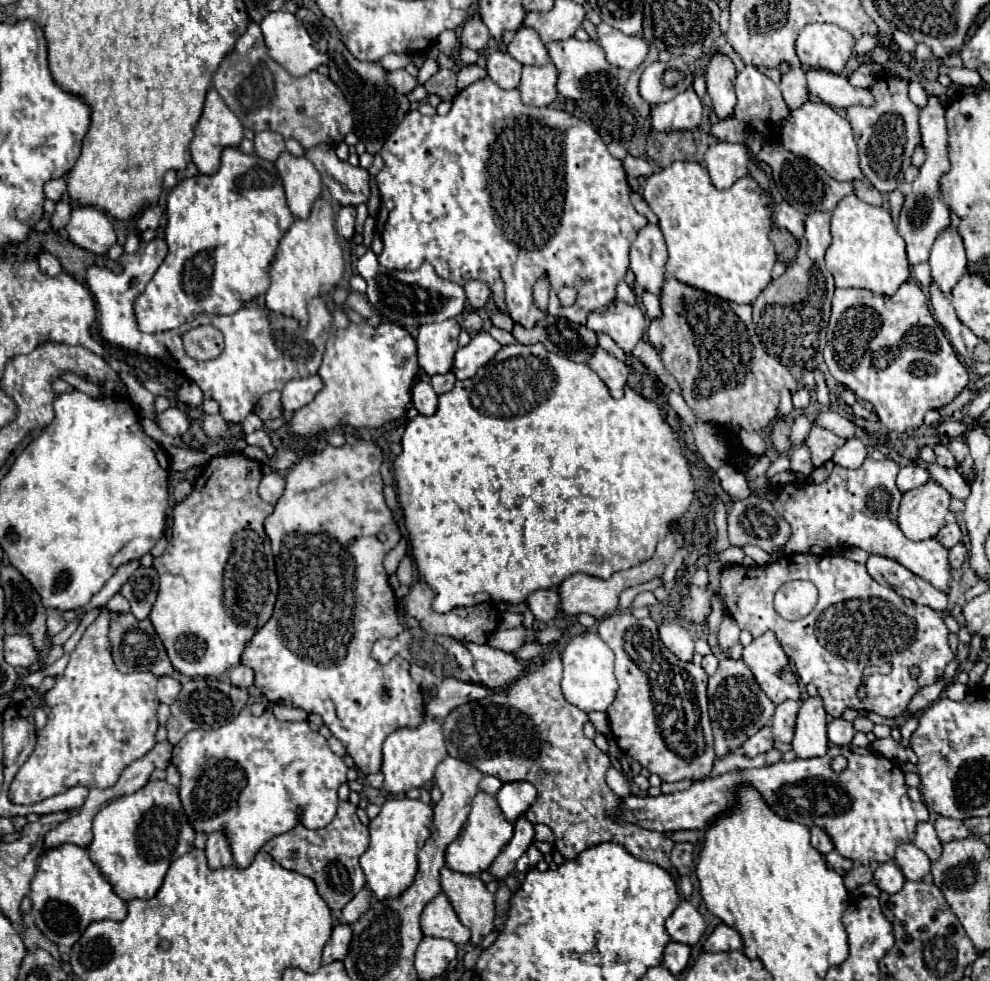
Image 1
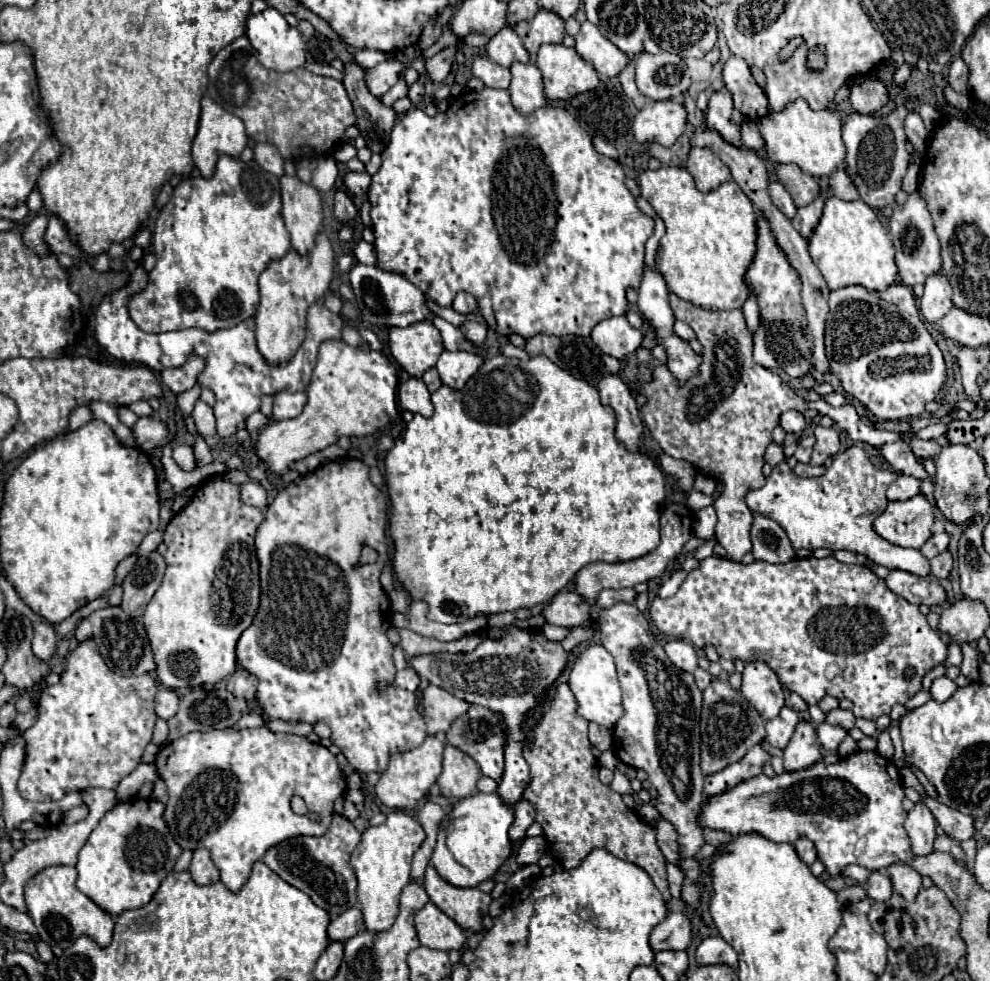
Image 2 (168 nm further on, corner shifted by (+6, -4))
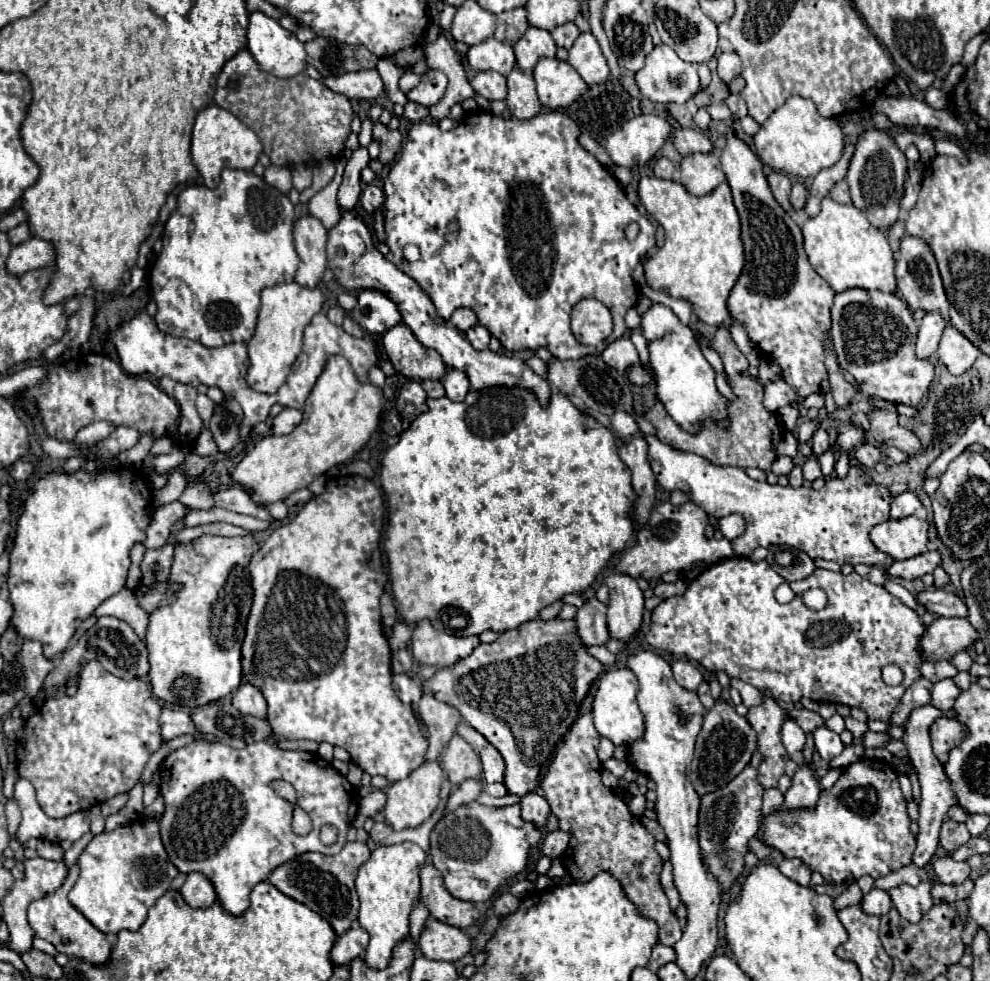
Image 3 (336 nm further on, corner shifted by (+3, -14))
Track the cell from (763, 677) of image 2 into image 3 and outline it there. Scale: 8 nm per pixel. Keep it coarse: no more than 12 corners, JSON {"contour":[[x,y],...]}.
{"contour":[[772,696],[752,706],[756,730],[764,762],[758,780],[776,786],[788,760],[780,742],[786,712]]}

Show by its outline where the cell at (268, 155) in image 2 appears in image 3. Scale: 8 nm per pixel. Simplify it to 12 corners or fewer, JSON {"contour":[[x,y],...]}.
{"contour":[[270,164],[264,180],[288,194],[292,172],[286,166]]}

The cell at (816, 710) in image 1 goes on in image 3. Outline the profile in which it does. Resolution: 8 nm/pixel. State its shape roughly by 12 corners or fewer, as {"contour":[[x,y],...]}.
{"contour":[[802,762],[784,794],[784,810],[812,808],[820,794],[814,768]]}

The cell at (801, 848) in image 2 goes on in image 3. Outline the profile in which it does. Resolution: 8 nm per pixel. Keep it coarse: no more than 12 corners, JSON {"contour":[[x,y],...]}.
{"contour":[[784,858],[780,872],[802,886],[810,886],[812,870],[802,860]]}

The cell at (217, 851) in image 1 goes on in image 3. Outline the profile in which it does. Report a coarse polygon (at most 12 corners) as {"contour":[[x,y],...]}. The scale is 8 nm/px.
{"contour":[[190,872],[180,894],[192,908],[218,898],[202,872]]}

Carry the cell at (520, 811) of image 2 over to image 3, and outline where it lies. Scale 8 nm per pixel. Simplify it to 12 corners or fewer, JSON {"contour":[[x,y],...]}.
{"contour":[[530,792],[520,800],[522,818],[544,828],[548,802]]}

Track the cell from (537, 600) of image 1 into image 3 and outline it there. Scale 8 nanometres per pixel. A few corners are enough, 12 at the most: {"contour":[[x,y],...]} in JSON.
{"contour":[[596,598],[578,608],[574,622],[580,640],[604,644],[606,604]]}

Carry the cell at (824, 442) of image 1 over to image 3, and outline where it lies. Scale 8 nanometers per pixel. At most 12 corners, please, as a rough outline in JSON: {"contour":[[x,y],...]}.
{"contour":[[816,458],[804,462],[804,478],[814,482],[822,476]]}

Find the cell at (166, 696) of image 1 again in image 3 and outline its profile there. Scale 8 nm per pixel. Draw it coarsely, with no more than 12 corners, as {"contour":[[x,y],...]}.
{"contour":[[162,708],[162,738],[194,734],[204,738],[180,708]]}

